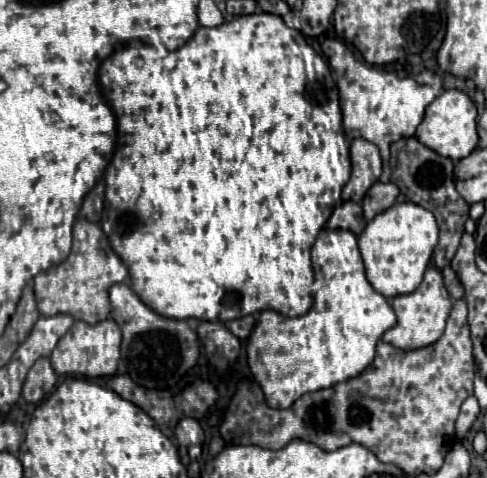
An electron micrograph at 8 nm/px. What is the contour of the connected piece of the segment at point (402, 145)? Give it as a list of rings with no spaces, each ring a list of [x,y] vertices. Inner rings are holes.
[[[411,136],[391,144],[391,170],[391,182],[399,186],[401,194],[405,194],[413,204],[421,204],[423,208],[433,212],[439,224],[439,244],[435,246],[433,262],[439,270],[449,266],[459,248],[459,240],[465,232],[465,222],[469,218],[469,204],[459,196],[453,184],[453,162],[439,156],[431,148],[425,148],[415,136]]]

